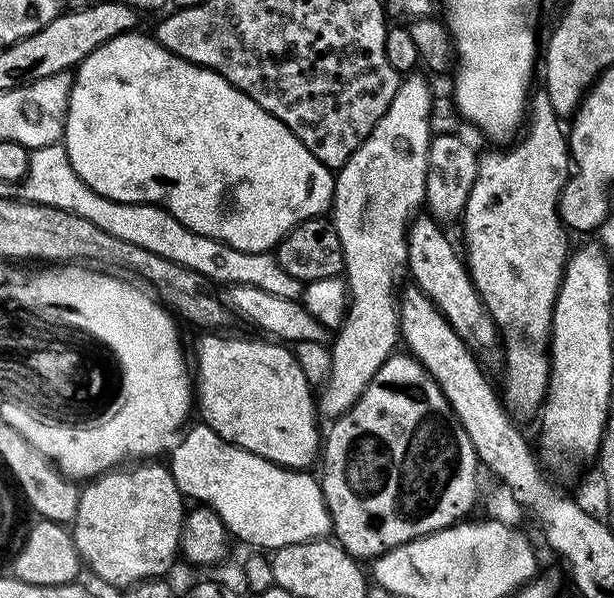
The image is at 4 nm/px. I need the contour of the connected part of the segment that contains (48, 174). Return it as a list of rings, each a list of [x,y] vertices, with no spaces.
[[[61,142],[47,147],[35,147],[30,151],[28,173],[17,184],[16,195],[26,203],[64,209],[76,217],[84,217],[92,221],[92,225],[104,229],[104,233],[112,233],[112,237],[120,241],[132,241],[132,245],[140,245],[140,249],[148,249],[148,253],[156,253],[156,257],[168,257],[168,261],[176,261],[176,265],[192,269],[215,284],[255,286],[278,297],[295,300],[302,294],[304,285],[299,279],[292,277],[292,273],[284,273],[273,254],[232,249],[212,237],[192,233],[192,229],[180,225],[180,221],[176,221],[172,213],[168,213],[163,207],[155,207],[152,203],[132,203],[128,209],[124,209],[124,204],[120,201],[112,201],[96,193],[80,178],[76,169],[72,169],[70,159],[66,156],[66,148]]]

